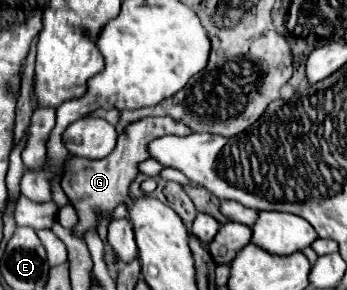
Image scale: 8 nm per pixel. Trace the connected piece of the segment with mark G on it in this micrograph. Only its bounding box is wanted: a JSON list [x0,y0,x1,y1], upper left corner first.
[62,117,188,237]

